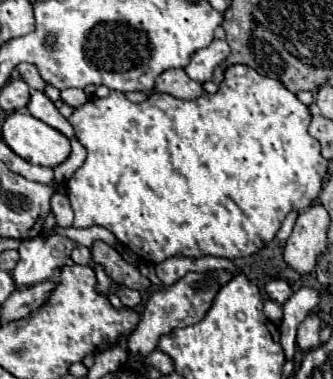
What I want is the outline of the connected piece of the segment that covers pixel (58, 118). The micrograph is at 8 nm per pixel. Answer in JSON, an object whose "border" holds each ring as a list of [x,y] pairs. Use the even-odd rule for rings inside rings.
{"border":[[[33,91],[33,93],[31,93],[31,101],[29,101],[27,109],[29,109],[29,113],[31,113],[33,117],[37,117],[37,119],[41,119],[43,123],[59,129],[59,131],[61,131],[63,135],[67,135],[69,139],[75,137],[75,131],[73,131],[73,127],[69,125],[69,121],[57,111],[57,107],[53,105],[53,101],[51,101],[43,91]]]}

